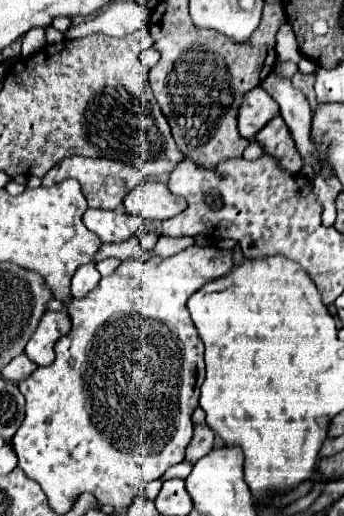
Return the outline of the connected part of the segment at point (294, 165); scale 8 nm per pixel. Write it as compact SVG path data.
M276 115L272 121L266 123L264 129L258 131L256 141L262 145L264 151L278 157L282 167L288 173L292 173L292 175L300 173L302 157L300 157L300 153L298 153L298 149L294 145L294 139L292 139L284 119L280 119L280 115Z

